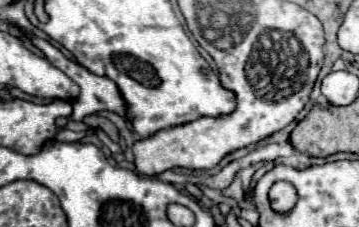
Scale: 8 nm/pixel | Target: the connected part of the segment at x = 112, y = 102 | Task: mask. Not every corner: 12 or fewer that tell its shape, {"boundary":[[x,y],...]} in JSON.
{"boundary":[[30,35],[52,65],[78,87],[72,121],[112,111],[126,119],[126,101],[108,77],[90,73],[48,41]]}

